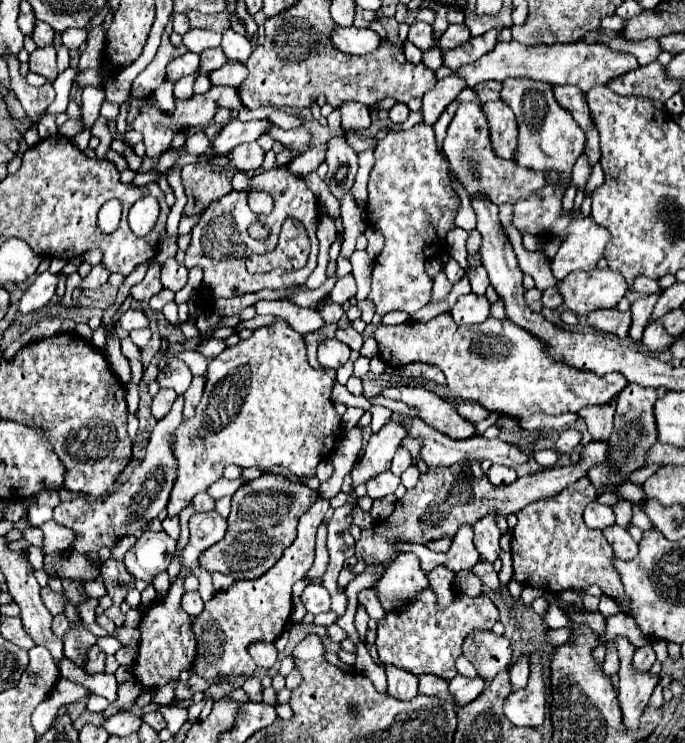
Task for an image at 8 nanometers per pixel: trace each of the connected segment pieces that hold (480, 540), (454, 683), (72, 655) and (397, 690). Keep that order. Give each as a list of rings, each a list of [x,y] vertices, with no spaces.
[[[489,514],[485,516],[481,522],[477,522],[473,526],[475,530],[475,548],[479,552],[479,558],[493,564],[497,558],[499,558],[499,536],[501,536],[501,530],[497,528],[495,524],[495,514]]]
[[[455,676],[449,682],[449,690],[457,700],[457,706],[465,706],[469,702],[473,702],[485,688],[485,680],[481,676],[477,678],[465,678],[465,676]]]
[[[79,622],[77,626],[69,626],[67,632],[63,634],[63,646],[65,646],[65,656],[77,664],[79,668],[83,668],[87,672],[87,652],[89,648],[97,642],[97,636],[83,624]]]
[[[385,664],[385,672],[387,672],[387,690],[393,698],[399,698],[399,700],[409,700],[409,698],[415,698],[417,696],[417,676],[403,670],[403,668],[397,668],[397,666],[391,666],[391,664]]]

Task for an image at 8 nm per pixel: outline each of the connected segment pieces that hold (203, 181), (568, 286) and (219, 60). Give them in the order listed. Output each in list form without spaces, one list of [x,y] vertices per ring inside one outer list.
[[[211,156],[209,162],[217,170],[209,170],[199,164],[187,164],[183,168],[183,186],[187,194],[187,206],[183,210],[183,216],[203,212],[209,202],[215,202],[233,190],[231,178],[235,176],[237,168],[225,156]]]
[[[593,268],[589,272],[575,270],[557,284],[557,290],[571,312],[587,316],[601,308],[615,308],[627,292],[627,280],[621,272],[611,268]]]
[[[211,48],[211,50],[201,52],[201,70],[203,72],[219,70],[225,62],[227,62],[227,58],[225,58],[225,54],[223,54],[221,48]]]

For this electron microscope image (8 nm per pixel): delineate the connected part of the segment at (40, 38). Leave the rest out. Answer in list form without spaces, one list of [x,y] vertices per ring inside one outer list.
[[[37,22],[35,26],[35,32],[33,32],[33,42],[37,44],[37,48],[45,48],[45,46],[51,46],[53,44],[53,28],[45,26],[43,22]]]

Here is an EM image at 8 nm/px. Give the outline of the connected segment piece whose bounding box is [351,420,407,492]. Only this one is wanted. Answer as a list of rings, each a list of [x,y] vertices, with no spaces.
[[[391,420],[379,434],[371,436],[365,448],[365,458],[351,470],[351,492],[359,484],[367,484],[371,478],[391,468],[391,458],[405,436],[407,428],[397,420]]]

